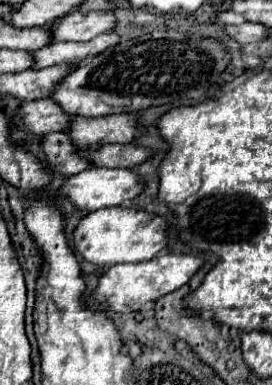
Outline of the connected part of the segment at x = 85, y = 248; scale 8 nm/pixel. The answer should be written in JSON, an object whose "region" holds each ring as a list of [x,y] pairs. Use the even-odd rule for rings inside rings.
{"region":[[[127,207],[99,209],[79,221],[79,225],[73,231],[73,243],[85,261],[101,267],[115,263],[149,261],[155,253],[159,253],[167,245],[165,221],[157,215],[149,215],[145,211],[135,211]]]}

